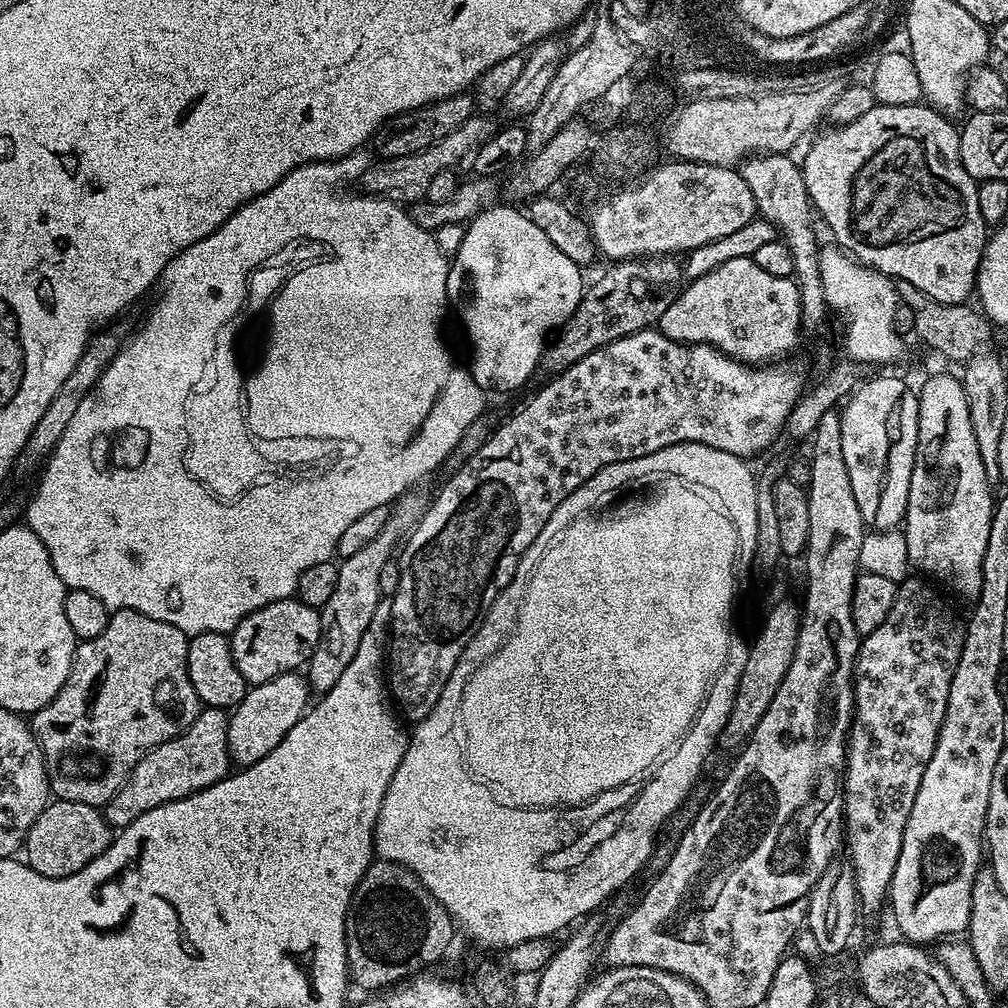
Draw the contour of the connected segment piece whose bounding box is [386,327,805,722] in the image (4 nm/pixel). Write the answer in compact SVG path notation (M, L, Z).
M650 327L630 334L626 338L618 338L601 348L596 348L578 362L571 364L564 372L553 375L549 379L552 381L545 388L538 389L497 432L495 429L489 435L488 441L459 470L447 477L449 480L441 486L437 496L431 497L424 517L417 522L416 527L412 529L399 549L401 577L397 592L390 598L392 622L390 639L386 644L386 687L399 715L405 721L419 722L430 714L430 710L434 710L434 706L454 670L455 663L458 662L459 655L470 642L480 621L484 619L485 611L490 603L490 593L495 588L505 588L512 581L513 573L511 571L500 572L495 576L496 567L503 560L514 559L513 561L515 561L517 558L523 557L527 553L524 551L536 544L538 534L542 530L542 526L546 526L550 514L554 514L557 506L567 496L574 494L574 490L578 490L591 476L598 474L598 470L622 462L624 459L642 458L644 455L654 454L663 447L675 444L701 444L743 458L751 458L750 456L756 456L759 452L766 451L775 442L776 435L778 437L781 435L784 423L788 421L790 410L794 410L794 406L800 401L802 389L805 387L803 378L794 369L783 368L780 364L783 363L768 362L760 367L745 364L728 356L725 352L711 348L708 344L679 344L677 340L666 338L666 334L662 334L655 327Z

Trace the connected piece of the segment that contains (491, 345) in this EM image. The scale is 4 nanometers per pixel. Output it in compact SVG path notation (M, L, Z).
M487 207L469 219L462 246L451 257L448 269L448 302L460 315L472 357L466 360L474 382L485 393L512 392L537 371L544 355L547 332L555 333L574 314L586 291L581 265L570 262L523 211L516 208Z

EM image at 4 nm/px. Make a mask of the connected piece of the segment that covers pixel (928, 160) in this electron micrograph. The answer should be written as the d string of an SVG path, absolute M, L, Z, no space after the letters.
M924 102L908 105L881 104L870 110L870 114L862 114L849 124L833 127L833 132L820 136L812 144L812 149L802 159L802 171L808 199L812 201L815 215L824 219L826 227L832 231L831 239L836 242L843 241L842 247L850 256L855 256L862 264L878 270L883 276L891 276L893 281L905 280L910 282L922 294L934 298L943 304L963 304L973 295L976 286L976 272L980 268L980 260L984 257L984 245L990 235L989 225L982 218L982 210L978 210L978 184L970 174L966 174L966 166L962 166L960 157L960 134L957 125L952 125L947 115L941 114L935 108Z

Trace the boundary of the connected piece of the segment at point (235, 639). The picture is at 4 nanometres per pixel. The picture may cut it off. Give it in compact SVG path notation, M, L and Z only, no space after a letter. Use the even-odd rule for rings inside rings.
M298 598L270 602L254 610L230 633L234 666L249 686L270 682L287 672L303 669L320 644L320 613Z

